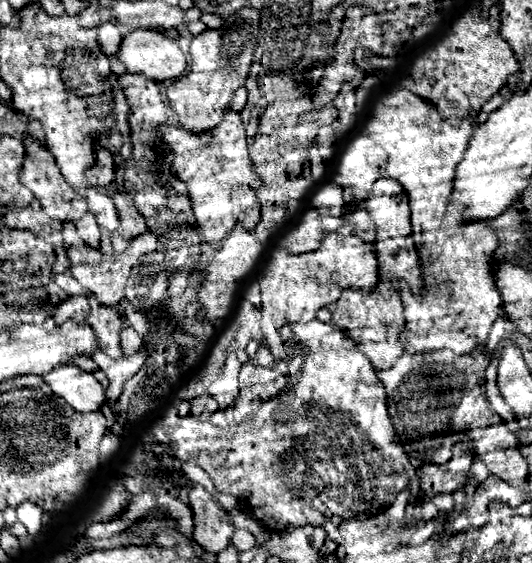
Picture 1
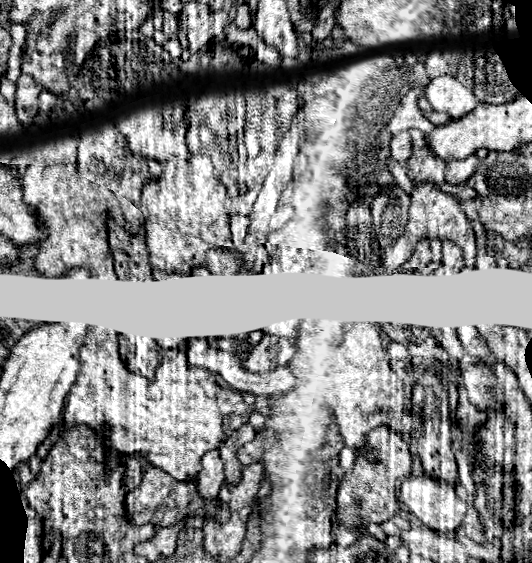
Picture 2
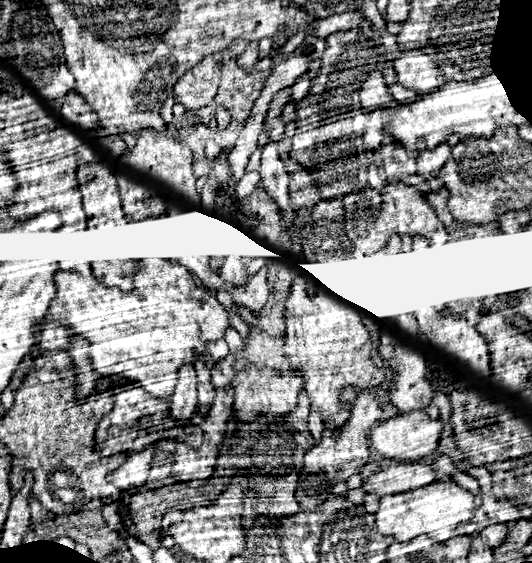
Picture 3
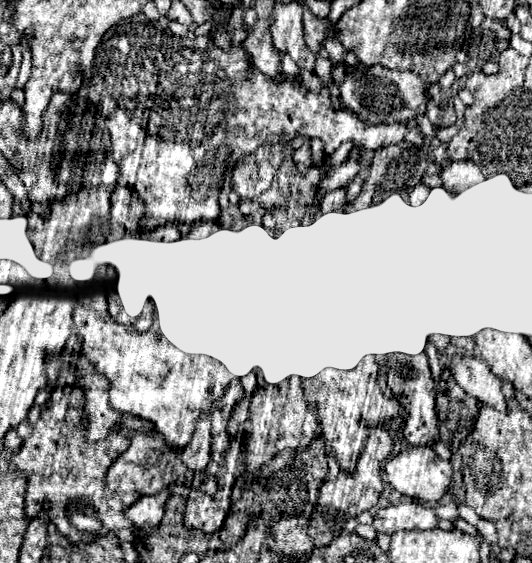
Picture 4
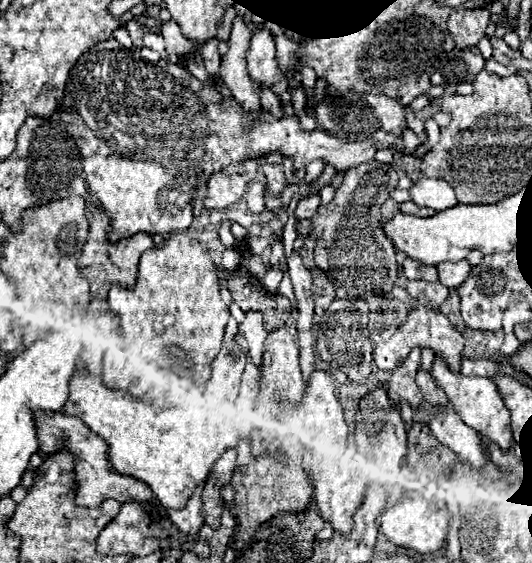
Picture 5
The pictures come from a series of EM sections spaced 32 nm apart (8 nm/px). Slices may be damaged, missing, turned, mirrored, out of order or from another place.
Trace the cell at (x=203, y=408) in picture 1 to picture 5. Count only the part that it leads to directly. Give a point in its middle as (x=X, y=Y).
(x=274, y=174)

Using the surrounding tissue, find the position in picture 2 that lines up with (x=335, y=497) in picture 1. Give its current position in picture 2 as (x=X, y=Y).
(x=152, y=56)

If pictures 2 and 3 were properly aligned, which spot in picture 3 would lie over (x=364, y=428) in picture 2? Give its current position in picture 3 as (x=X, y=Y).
(x=332, y=386)

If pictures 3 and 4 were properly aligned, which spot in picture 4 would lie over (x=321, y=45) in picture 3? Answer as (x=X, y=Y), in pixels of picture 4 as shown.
(x=372, y=154)

